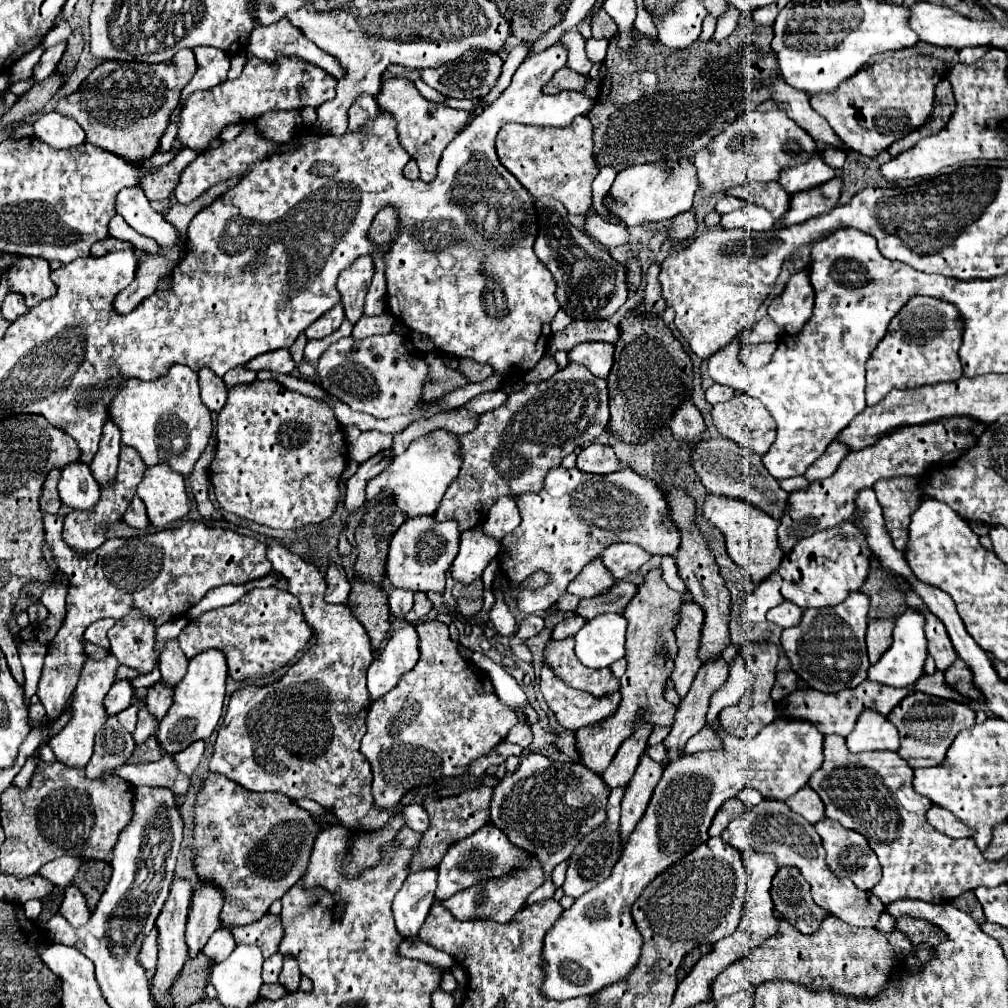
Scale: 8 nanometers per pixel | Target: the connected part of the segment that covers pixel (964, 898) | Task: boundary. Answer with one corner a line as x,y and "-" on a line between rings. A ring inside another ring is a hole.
966,891
964,895
958,895
958,897
952,899
950,903
956,905
960,911
966,911
976,923
984,923
984,921
986,921
986,919
984,919
984,913
982,913
982,907
980,907
980,903
978,903
978,899
974,897
972,891

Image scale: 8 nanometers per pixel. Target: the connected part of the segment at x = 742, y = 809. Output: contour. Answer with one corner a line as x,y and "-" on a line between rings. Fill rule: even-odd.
738,797
728,799
728,803
724,803
724,805
720,807
720,811
716,813
716,817
714,817
714,821
712,821
708,833
710,833
712,837
720,837
720,835
724,833
726,825
728,825
734,817
744,815
744,813
746,813
746,805
744,805

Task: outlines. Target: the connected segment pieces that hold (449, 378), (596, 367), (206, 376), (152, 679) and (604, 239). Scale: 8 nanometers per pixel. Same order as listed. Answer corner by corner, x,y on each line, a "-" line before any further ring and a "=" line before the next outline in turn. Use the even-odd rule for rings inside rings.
438,351
426,355
426,363
428,363
428,383
424,383
424,395
420,395
424,401
434,401
444,393
450,393
468,383
460,371
446,367
446,363
442,363
442,355
=
602,341
580,343
568,351
568,357
572,363
584,365
592,375
606,379
614,363
614,345
=
204,367
200,373
200,397
204,401
204,405
214,411
214,413
220,413
220,409
224,407
226,403
226,395
228,395
228,387
224,385
222,377
218,377
212,369
=
160,662
156,663
152,673
148,675
138,675
138,677
134,677
134,679
130,679
130,683
132,683
132,686
134,688
139,687
149,687
150,685
153,685
156,683
156,681
159,681
161,679
161,673
160,673
=
590,209
590,213
586,215
586,231
602,247
628,245
628,241
630,241
626,227
620,227
620,225
602,225
600,215
594,209

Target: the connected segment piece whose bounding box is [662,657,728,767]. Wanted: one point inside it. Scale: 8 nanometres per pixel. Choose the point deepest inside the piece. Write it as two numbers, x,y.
689,719

